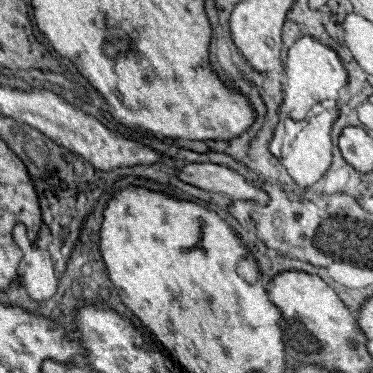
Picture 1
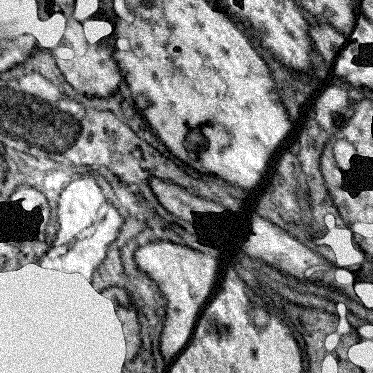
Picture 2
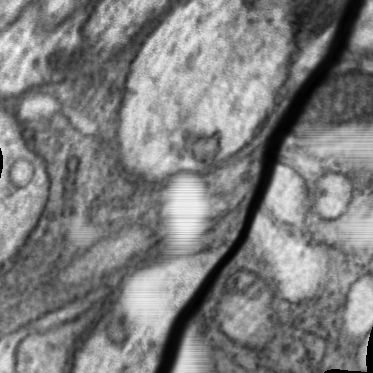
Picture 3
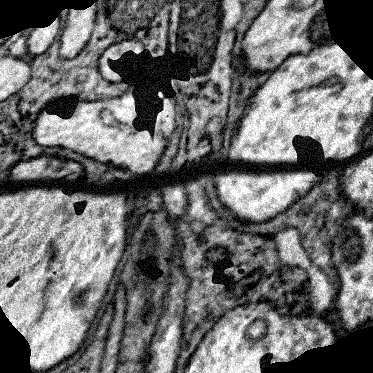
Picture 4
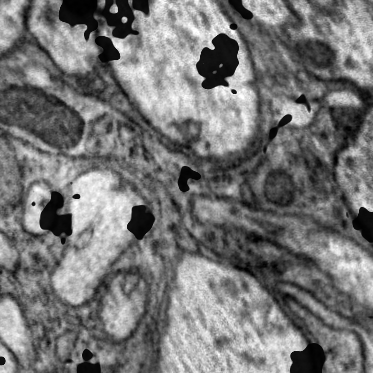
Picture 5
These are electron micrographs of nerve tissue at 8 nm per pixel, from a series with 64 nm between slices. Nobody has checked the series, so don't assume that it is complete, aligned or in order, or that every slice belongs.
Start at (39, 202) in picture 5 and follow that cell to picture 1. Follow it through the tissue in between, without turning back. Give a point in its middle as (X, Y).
(355, 145)

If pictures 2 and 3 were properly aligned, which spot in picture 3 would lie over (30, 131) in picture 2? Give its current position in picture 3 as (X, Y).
(334, 117)

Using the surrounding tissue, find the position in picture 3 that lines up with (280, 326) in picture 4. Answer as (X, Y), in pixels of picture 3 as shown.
(17, 151)

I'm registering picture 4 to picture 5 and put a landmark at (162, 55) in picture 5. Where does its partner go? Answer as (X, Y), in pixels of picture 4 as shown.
(288, 128)

